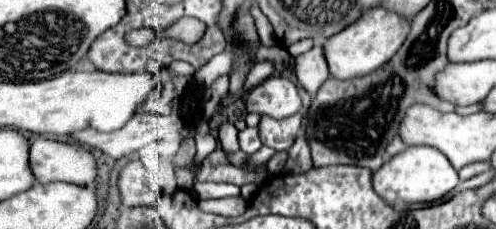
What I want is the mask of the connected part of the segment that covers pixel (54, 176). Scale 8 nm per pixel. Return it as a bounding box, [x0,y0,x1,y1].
[29,137,95,185]

